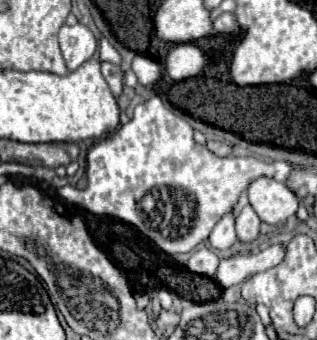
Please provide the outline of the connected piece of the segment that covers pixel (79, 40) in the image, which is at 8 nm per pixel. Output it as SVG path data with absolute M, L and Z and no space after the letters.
M80 22L74 26L64 24L60 28L58 38L60 38L60 50L66 60L68 70L76 70L80 64L90 60L96 52L96 46L98 46L92 30Z

